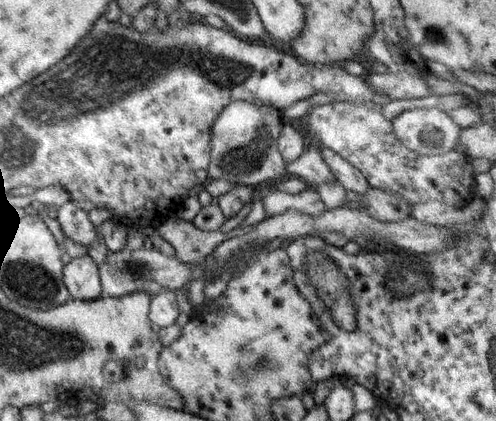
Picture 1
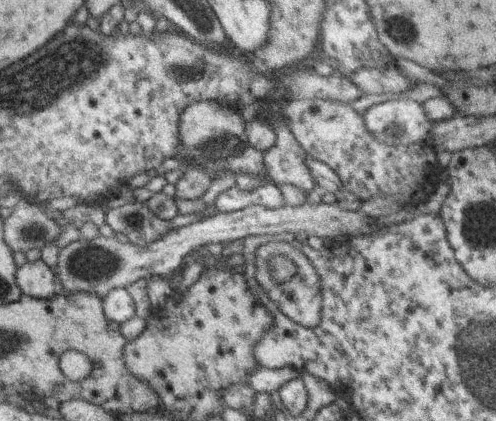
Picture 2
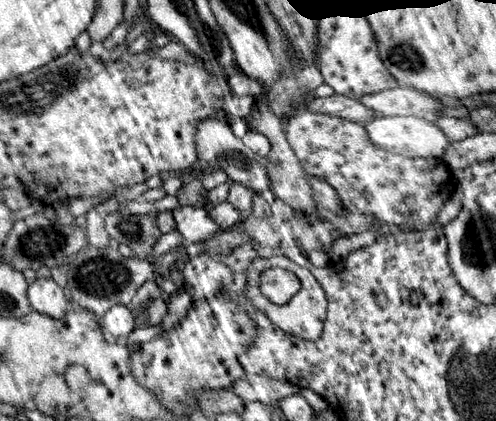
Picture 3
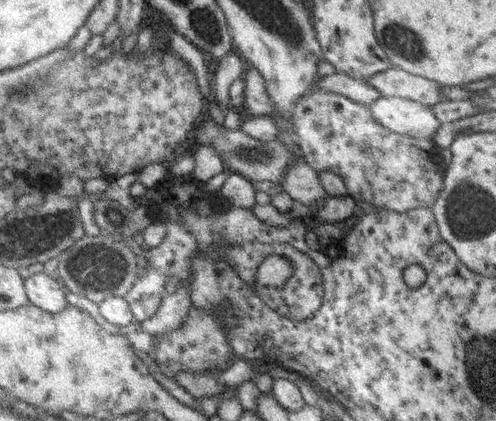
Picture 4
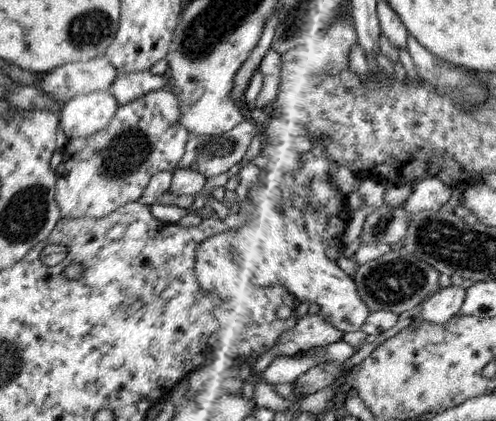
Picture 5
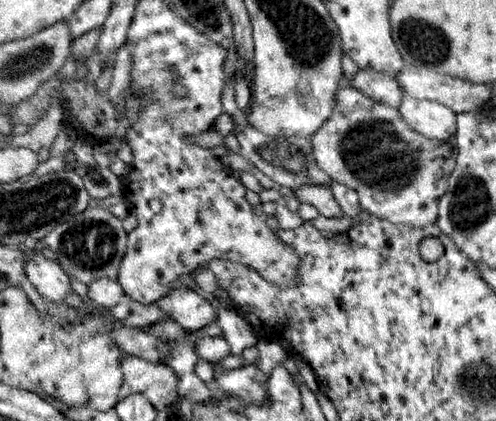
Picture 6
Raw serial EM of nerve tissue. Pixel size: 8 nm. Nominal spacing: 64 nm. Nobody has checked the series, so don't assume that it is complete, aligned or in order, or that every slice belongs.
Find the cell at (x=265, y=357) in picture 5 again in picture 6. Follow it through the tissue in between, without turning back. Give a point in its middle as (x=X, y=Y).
(x=194, y=314)

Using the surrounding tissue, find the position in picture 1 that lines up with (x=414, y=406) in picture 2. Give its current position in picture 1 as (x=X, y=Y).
(x=443, y=411)

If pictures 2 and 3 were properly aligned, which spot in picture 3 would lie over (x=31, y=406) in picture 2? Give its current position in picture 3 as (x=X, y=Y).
(x=35, y=419)

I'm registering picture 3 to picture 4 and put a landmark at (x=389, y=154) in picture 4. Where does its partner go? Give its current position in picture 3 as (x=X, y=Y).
(x=396, y=173)

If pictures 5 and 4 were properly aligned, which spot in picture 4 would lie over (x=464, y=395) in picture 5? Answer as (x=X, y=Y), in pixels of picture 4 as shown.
(x=30, y=396)

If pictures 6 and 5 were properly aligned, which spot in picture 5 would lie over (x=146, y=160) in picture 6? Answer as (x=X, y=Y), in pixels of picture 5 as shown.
(x=332, y=189)

